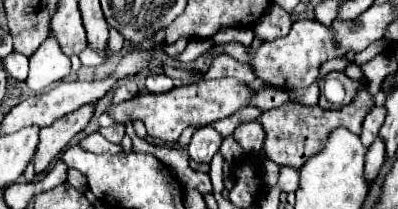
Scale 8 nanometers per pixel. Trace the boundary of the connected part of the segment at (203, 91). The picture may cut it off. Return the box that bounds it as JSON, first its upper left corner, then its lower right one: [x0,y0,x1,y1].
[106,79,254,145]

